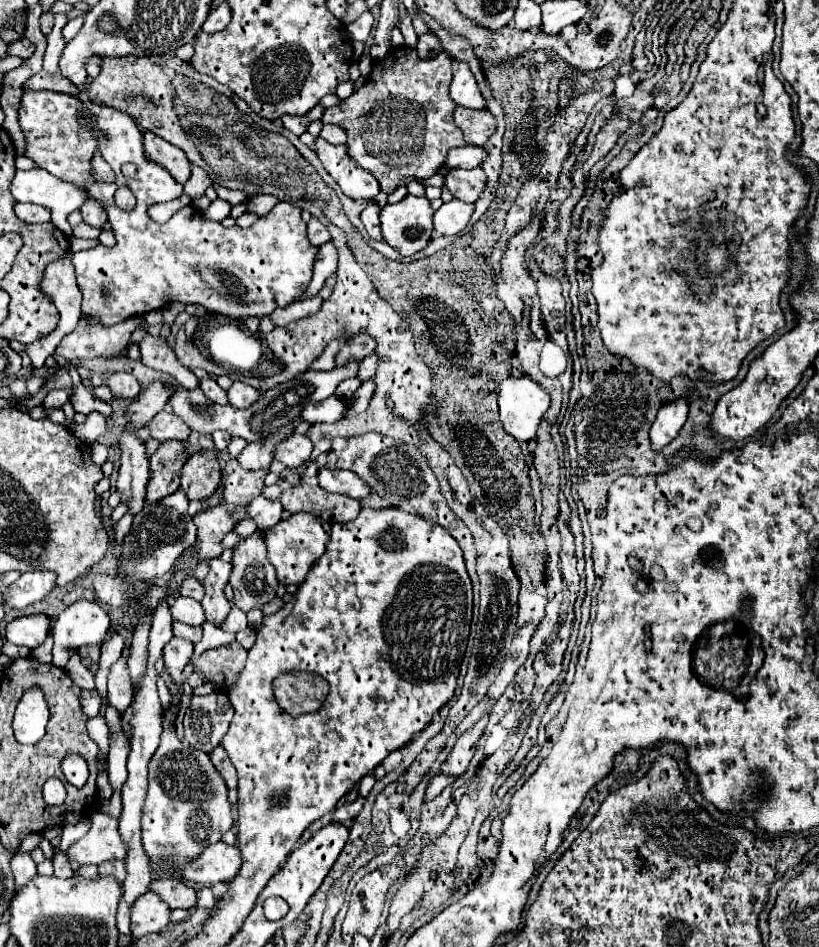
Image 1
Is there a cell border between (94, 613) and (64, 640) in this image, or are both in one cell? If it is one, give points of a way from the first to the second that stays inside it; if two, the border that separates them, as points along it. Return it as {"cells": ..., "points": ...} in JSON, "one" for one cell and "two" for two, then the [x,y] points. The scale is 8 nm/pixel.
{"cells":"one","points":[[92,610],[75,636]]}

